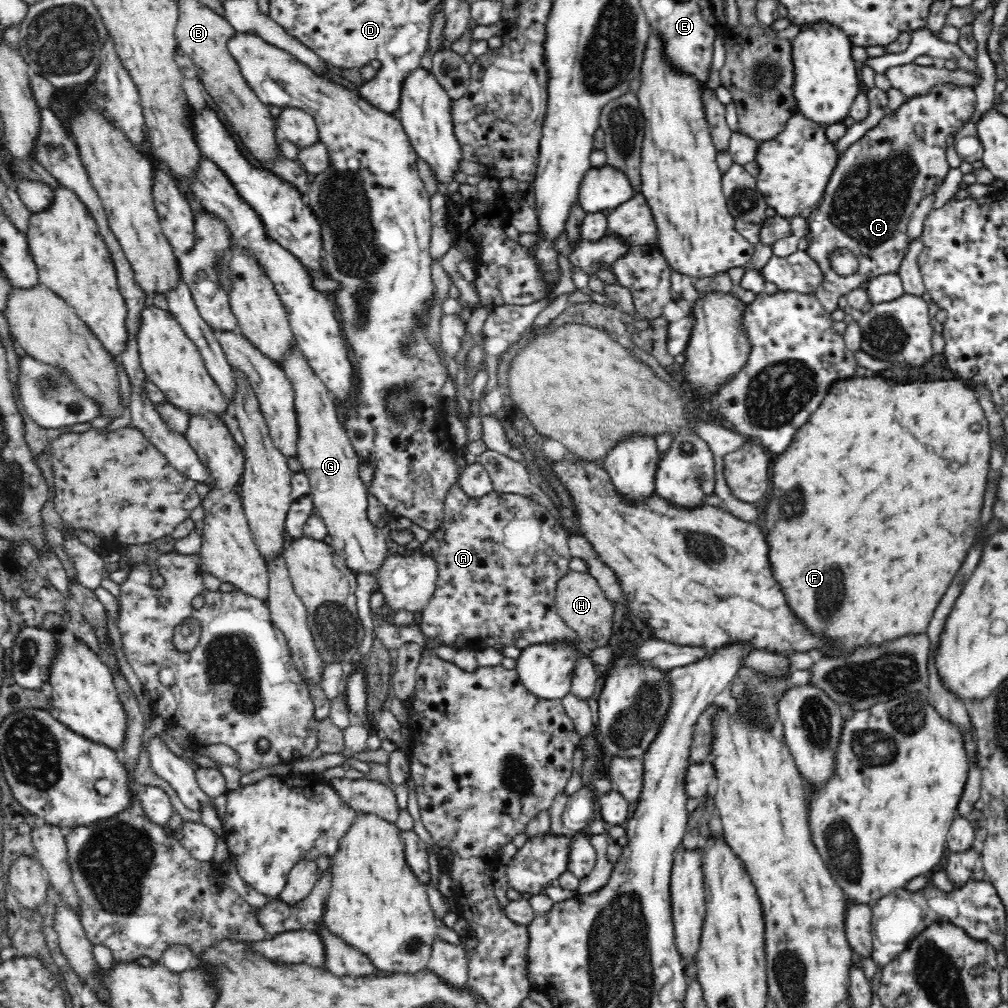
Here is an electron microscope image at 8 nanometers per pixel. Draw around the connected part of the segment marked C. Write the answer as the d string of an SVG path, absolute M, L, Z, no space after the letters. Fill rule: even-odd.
M954 83L936 84L932 86L928 92L921 93L918 96L914 96L912 99L905 100L905 102L902 103L900 107L896 108L896 110L886 111L884 119L881 119L876 126L872 127L872 130L868 130L868 132L866 132L866 135L863 138L858 139L857 142L848 147L844 153L840 154L837 165L829 178L827 187L825 188L825 193L823 194L823 198L820 201L819 206L806 214L806 217L808 218L808 227L805 238L809 242L809 246L806 251L808 256L811 256L818 263L822 274L824 274L821 283L818 285L818 288L815 288L814 293L816 298L819 299L819 301L823 304L823 307L829 313L832 313L837 308L838 298L840 298L840 296L847 295L848 292L854 290L855 288L864 287L868 281L872 280L872 278L876 278L876 276L886 273L899 272L903 264L902 260L904 260L904 256L906 256L906 253L908 252L908 246L910 243L907 241L907 224L910 222L911 215L918 207L918 204L920 204L920 202L922 202L928 194L932 194L938 189L944 178L946 178L948 170L951 168L950 165L948 165L948 162L946 162L946 150L944 150L947 146L946 140L948 140L948 137L952 135L954 136L958 133L968 121L972 120L972 114L975 114L977 105L978 95L972 88L957 86ZM839 248L846 248L858 257L858 270L856 270L855 274L850 274L850 276L840 276L832 270L827 258L833 250Z

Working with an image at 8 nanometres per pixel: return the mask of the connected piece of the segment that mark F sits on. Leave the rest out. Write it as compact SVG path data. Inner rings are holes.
M852 378L852 380L840 379L833 382L829 387L828 394L825 394L824 400L820 403L820 406L812 412L808 424L804 423L802 428L799 428L792 438L792 444L782 453L774 457L772 464L772 500L766 508L765 526L768 530L766 535L767 545L770 548L770 568L772 568L772 576L774 580L782 586L782 592L786 596L786 602L788 606L792 608L794 616L800 620L800 622L808 622L808 630L812 632L812 636L824 636L828 638L830 642L830 648L825 652L816 652L815 656L819 658L832 657L838 658L838 656L844 656L844 654L850 654L852 650L856 650L858 646L862 648L872 648L872 646L880 646L888 640L894 640L894 638L902 638L902 636L908 636L908 634L922 634L926 632L928 624L930 624L930 618L938 606L938 602L942 600L942 594L948 590L952 578L956 576L958 572L958 566L966 560L966 554L968 550L972 548L974 540L970 536L976 534L980 522L976 522L980 518L980 510L982 510L982 502L984 502L984 488L988 484L988 468L990 468L990 436L988 436L988 420L974 396L974 390L966 386L966 382L962 380L938 380L938 382L918 382L918 384L894 384L894 382L888 382L888 380L882 380L882 378Z

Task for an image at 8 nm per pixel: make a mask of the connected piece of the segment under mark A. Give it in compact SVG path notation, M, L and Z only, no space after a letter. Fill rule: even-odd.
M456 483L454 488L447 494L443 511L444 520L442 526L445 528L445 533L443 539L439 540L438 552L433 557L436 560L438 570L436 592L434 592L432 599L423 608L422 622L419 625L420 631L422 631L428 642L432 642L432 646L427 644L427 647L423 648L424 652L422 655L434 653L437 651L436 646L440 646L440 644L464 644L467 652L473 653L488 647L502 651L506 646L515 646L515 648L523 649L536 643L549 642L554 639L568 639L568 641L578 639L578 633L564 623L564 620L558 615L555 605L557 583L565 575L569 574L571 570L569 565L573 556L569 552L568 537L564 527L562 527L562 524L556 520L556 517L552 515L546 506L521 494L501 493L494 490L480 498L470 498L464 493L462 487Z

